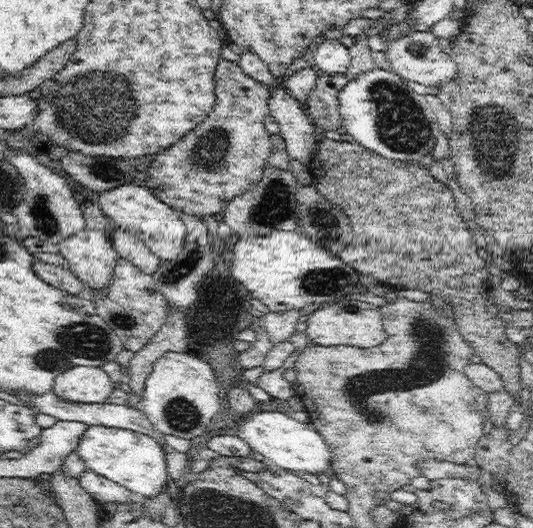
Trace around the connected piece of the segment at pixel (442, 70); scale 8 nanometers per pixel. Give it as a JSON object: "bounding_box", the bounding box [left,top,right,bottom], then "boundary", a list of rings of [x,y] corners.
{"bounding_box":[386,30,457,86],"boundary":[[[415,30],[388,44],[386,50],[388,62],[392,71],[407,81],[415,81],[426,86],[441,86],[449,83],[457,75],[457,62],[444,53],[439,46],[439,41],[430,31]]]}

